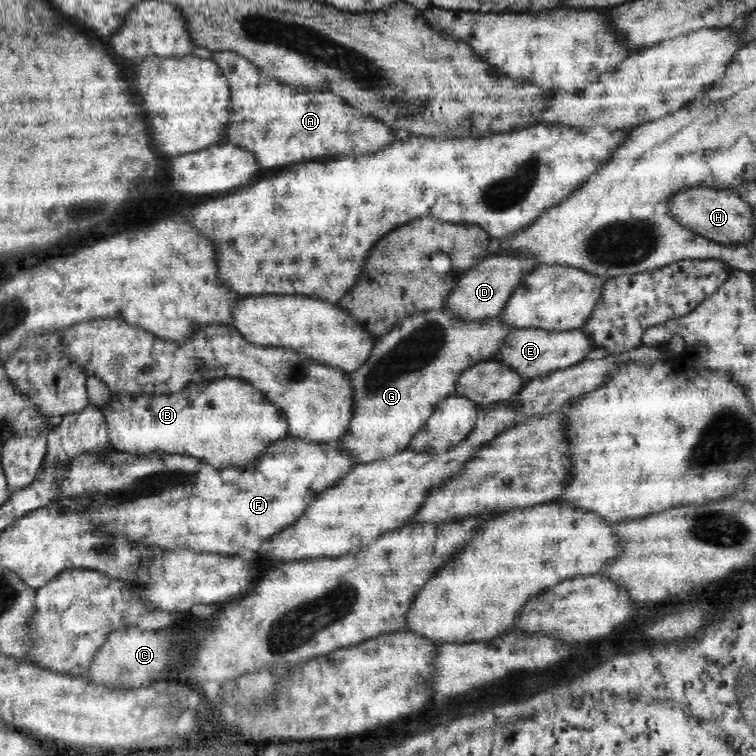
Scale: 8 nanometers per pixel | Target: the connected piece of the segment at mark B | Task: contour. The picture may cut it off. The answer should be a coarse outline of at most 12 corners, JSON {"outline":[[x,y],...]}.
{"outline":[[242,378],[111,393],[110,444],[246,466],[289,436]]}

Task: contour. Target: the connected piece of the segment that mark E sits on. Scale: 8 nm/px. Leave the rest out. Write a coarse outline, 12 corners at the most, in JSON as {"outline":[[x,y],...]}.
{"outline":[[584,328],[513,329],[495,359],[531,380],[582,363]]}

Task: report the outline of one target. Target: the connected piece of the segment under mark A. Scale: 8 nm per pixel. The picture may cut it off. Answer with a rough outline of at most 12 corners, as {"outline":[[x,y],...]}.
{"outline":[[245,56],[232,144],[262,168],[372,154],[400,139],[332,92],[296,92]]}

